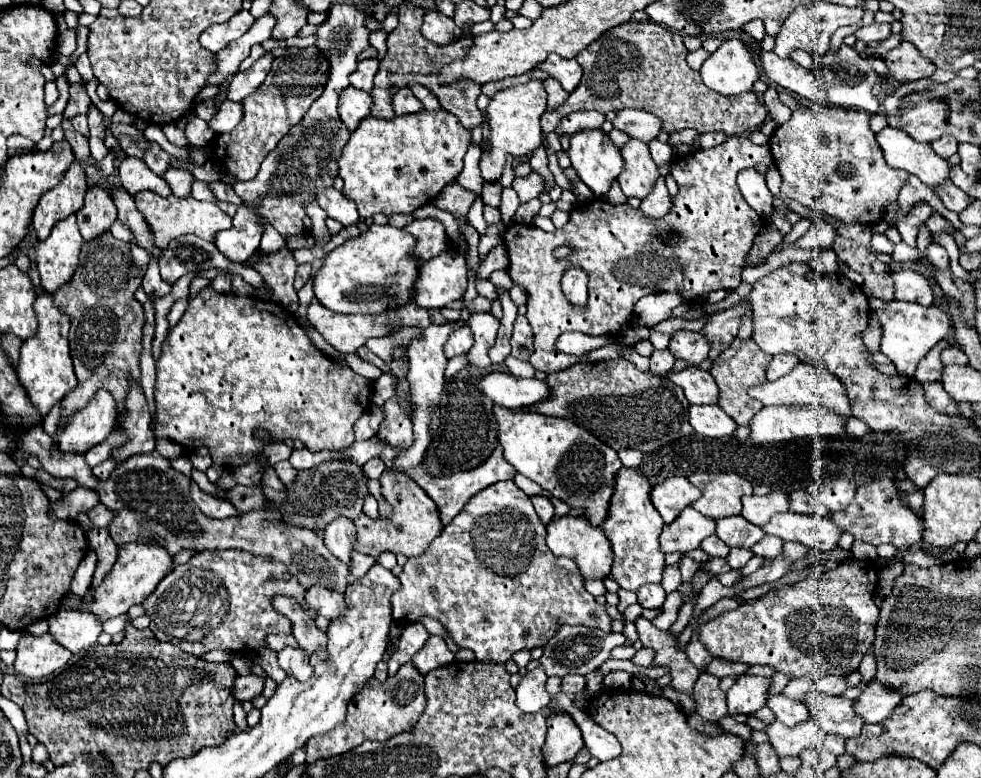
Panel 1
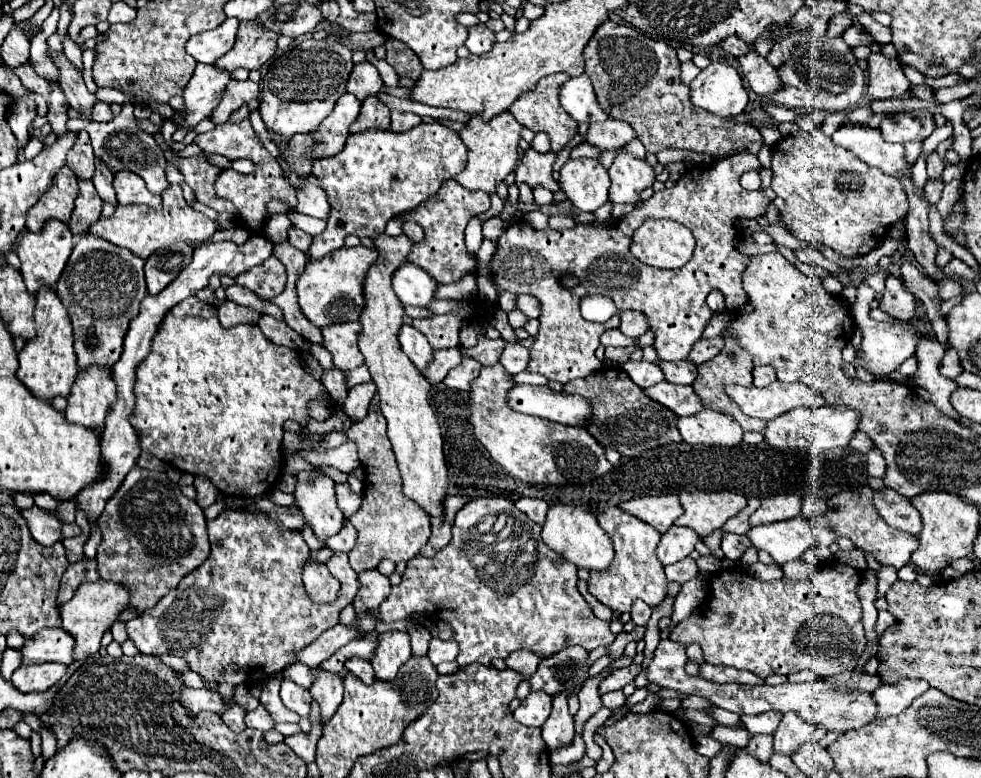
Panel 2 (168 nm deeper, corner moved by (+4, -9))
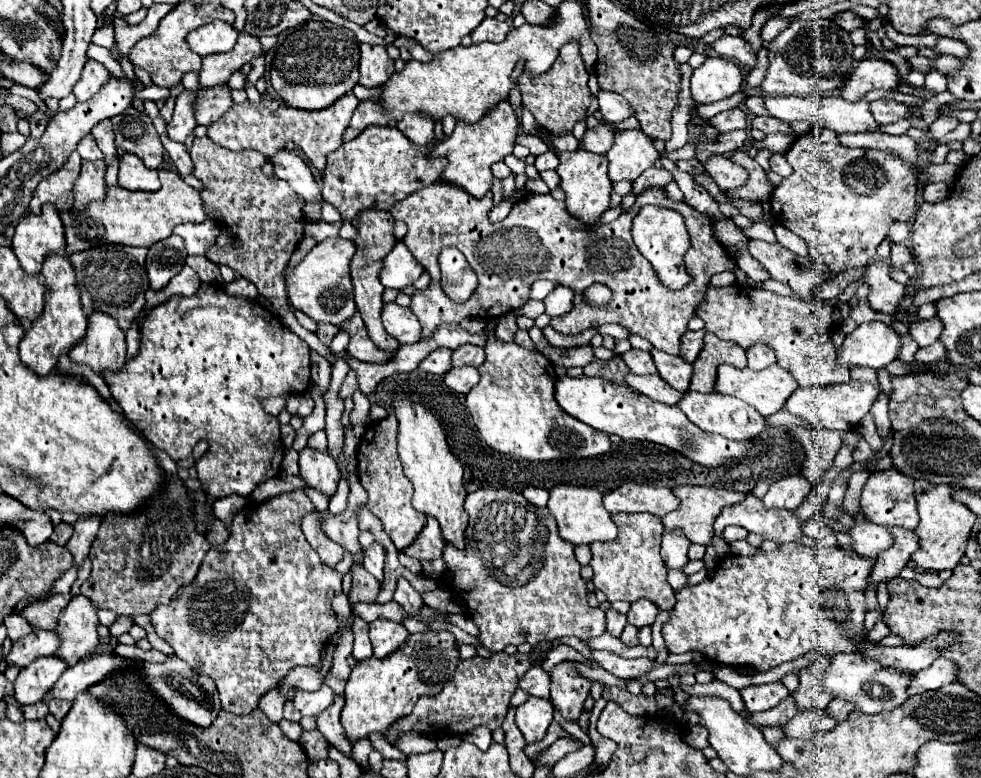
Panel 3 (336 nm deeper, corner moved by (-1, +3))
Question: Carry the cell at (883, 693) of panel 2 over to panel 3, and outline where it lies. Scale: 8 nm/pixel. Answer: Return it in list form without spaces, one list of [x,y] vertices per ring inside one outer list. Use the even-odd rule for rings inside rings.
[[[938,658],[930,668],[920,670],[916,674],[910,676],[910,684],[908,684],[908,696],[914,694],[922,694],[926,690],[936,690],[944,684],[950,684],[956,680],[954,674],[954,664],[950,660]]]

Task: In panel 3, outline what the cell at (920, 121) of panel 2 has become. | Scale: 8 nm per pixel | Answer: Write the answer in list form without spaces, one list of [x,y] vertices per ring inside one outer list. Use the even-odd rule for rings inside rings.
[[[880,98],[880,100],[870,102],[870,110],[878,124],[892,124],[890,122],[890,98]]]

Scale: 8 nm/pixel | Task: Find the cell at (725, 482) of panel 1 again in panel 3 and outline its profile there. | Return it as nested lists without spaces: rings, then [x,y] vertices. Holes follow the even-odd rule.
[[[676,486],[676,488],[672,488],[672,492],[680,498],[680,506],[678,506],[674,512],[670,512],[668,516],[662,518],[664,530],[682,528],[684,534],[686,534],[694,544],[704,544],[704,546],[708,546],[708,544],[712,542],[712,536],[714,536],[712,524],[714,524],[716,516],[718,516],[726,506],[736,506],[736,504],[740,504],[740,500],[744,502],[744,498],[746,498],[744,492],[724,490],[724,488],[714,488],[714,486]]]

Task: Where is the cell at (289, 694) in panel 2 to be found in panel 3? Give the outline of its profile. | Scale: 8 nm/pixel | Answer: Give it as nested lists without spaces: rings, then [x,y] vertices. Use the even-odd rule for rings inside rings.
[[[322,686],[318,692],[304,692],[300,688],[294,690],[292,704],[302,712],[302,716],[316,716],[318,712],[326,710],[332,704],[332,688]]]

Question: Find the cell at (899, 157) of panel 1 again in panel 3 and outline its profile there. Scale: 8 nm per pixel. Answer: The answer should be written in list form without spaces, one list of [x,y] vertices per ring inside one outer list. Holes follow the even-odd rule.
[[[776,96],[776,98],[764,98],[766,110],[782,120],[782,122],[794,122],[794,120],[810,120],[814,124],[820,124],[824,128],[834,130],[836,134],[858,134],[858,132],[876,132],[878,122],[874,120],[870,106],[866,102],[846,102],[840,96]]]

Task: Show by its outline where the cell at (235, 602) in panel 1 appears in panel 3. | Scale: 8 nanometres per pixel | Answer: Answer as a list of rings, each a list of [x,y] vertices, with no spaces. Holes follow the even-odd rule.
[[[302,490],[284,492],[262,504],[242,508],[230,522],[228,540],[210,548],[196,578],[180,588],[182,594],[172,596],[170,604],[160,604],[150,612],[150,622],[156,634],[174,648],[174,654],[180,660],[216,682],[222,708],[236,716],[250,714],[258,706],[258,698],[268,690],[278,688],[290,668],[318,664],[326,642],[338,630],[332,600],[342,592],[342,574],[322,564],[302,534],[300,522],[304,514],[312,510],[314,504]],[[206,620],[214,622],[208,630],[204,626]]]

